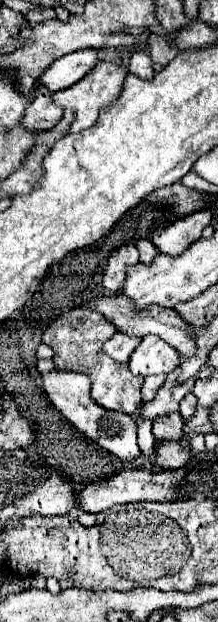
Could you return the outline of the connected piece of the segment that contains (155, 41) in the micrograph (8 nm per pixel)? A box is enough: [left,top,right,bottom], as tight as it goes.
[150,35,178,65]

